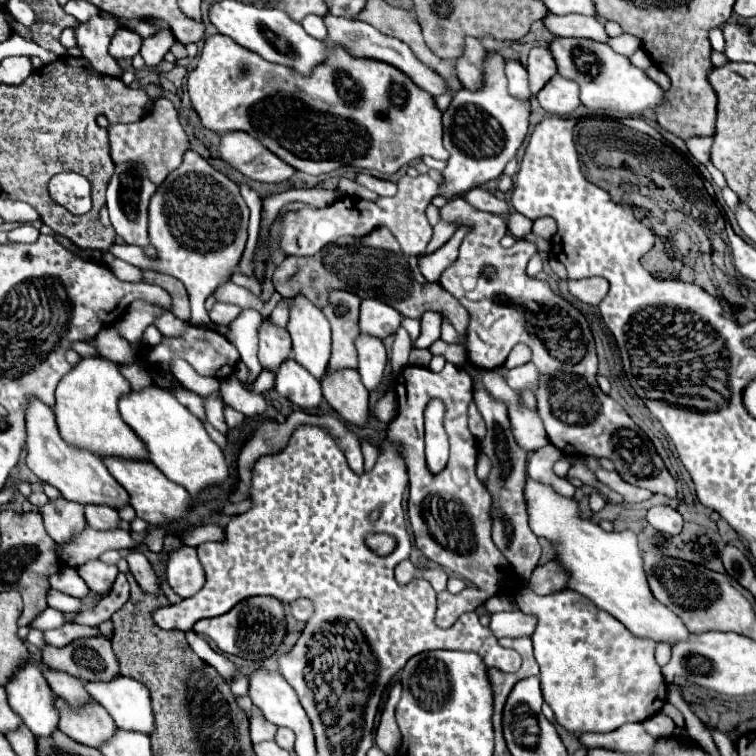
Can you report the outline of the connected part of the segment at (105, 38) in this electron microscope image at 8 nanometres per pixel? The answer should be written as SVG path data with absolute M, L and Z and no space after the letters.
M91 16L87 22L75 28L77 46L83 50L83 56L93 64L99 74L121 78L123 70L119 68L117 60L109 56L107 48L119 24L107 16Z

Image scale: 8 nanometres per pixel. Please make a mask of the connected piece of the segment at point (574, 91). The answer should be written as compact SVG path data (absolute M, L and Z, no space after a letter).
M555 74L543 86L543 90L537 94L537 100L547 112L559 114L559 116L569 116L581 104L579 102L579 86L577 86L577 82Z

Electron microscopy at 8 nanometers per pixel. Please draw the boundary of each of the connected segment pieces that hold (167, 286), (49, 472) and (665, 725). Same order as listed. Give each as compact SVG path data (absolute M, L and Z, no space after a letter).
M141 270L141 274L143 274L143 280L141 280L141 282L145 282L145 284L155 284L155 286L161 286L163 290L167 290L169 296L173 298L173 310L171 310L171 312L173 312L177 318L189 322L191 312L189 312L189 296L187 296L185 286L183 286L177 278L167 276L167 274L157 274L157 272L153 272L153 270L149 270L149 272Z
M29 398L29 404L25 408L25 428L29 436L27 466L41 482L55 486L63 498L71 502L79 502L79 504L105 504L111 508L129 504L129 494L109 474L109 470L105 468L105 464L101 462L97 454L63 442L55 426L53 410L37 398Z
M663 712L647 718L647 720L643 722L643 726L645 726L645 730L647 730L655 740L665 738L665 736L671 736L673 730L675 730L673 720L671 720L667 714L663 714Z

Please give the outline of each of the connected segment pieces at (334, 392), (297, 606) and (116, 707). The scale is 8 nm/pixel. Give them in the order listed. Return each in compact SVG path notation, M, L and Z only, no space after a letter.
M357 370L325 372L321 378L323 398L347 422L363 426L369 418L369 392L365 390Z
M295 600L291 602L291 614L297 622L307 622L309 616L313 614L313 604L309 600Z
M119 674L109 682L85 682L83 686L111 714L119 728L143 734L153 732L151 698L141 682Z

